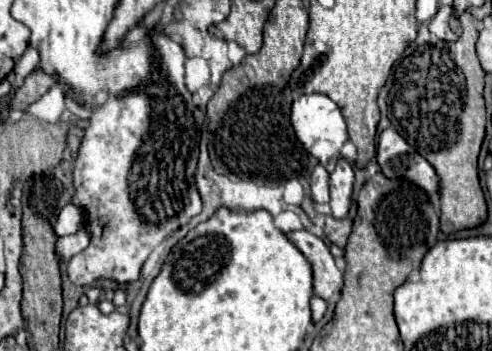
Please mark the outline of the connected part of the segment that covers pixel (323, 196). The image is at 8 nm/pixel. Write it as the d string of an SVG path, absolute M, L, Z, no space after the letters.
M317 165L311 173L311 199L315 203L329 203L329 173L323 165Z

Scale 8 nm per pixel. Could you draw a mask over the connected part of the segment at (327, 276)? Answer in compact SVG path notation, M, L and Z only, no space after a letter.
M305 229L289 233L289 239L295 243L295 247L307 257L307 261L313 267L315 295L325 301L339 295L343 289L343 273L337 269L333 255L329 253L329 247L319 237L315 237Z

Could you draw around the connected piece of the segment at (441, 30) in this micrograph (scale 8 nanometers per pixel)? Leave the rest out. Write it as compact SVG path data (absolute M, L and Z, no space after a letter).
M441 5L439 11L437 11L437 15L435 15L435 17L431 19L431 23L429 23L429 31L431 31L435 37L443 39L443 41L455 41L457 35L455 35L455 33L451 31L451 27L449 27L451 15L453 15L453 9L451 9L449 5Z

